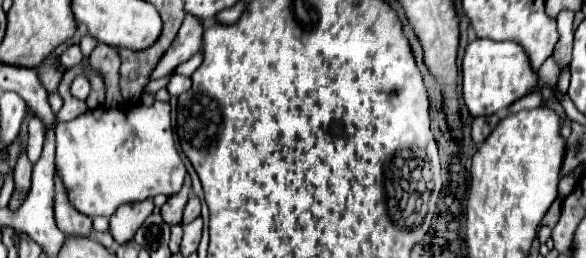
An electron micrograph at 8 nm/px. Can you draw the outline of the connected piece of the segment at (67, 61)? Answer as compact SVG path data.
M77 44L69 46L69 48L61 54L61 64L63 64L65 68L73 68L73 66L81 64L83 60L85 60L85 58L83 58L83 54L81 54L81 50L79 50Z

